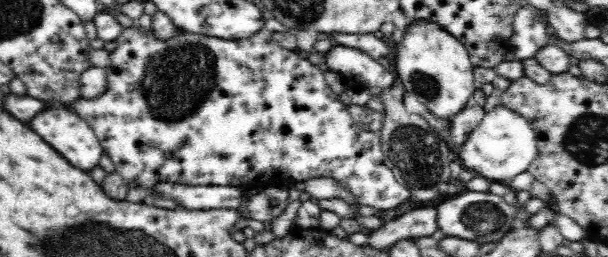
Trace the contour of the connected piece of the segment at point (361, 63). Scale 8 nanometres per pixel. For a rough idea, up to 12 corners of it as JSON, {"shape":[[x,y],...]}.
{"shape":[[333,45],[325,65],[363,87],[393,87],[395,77],[359,49]]}

